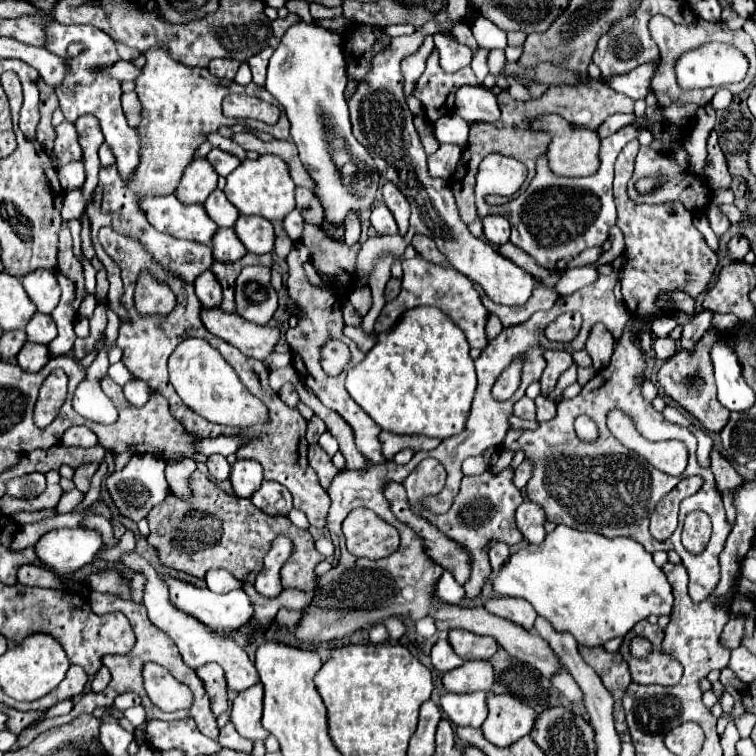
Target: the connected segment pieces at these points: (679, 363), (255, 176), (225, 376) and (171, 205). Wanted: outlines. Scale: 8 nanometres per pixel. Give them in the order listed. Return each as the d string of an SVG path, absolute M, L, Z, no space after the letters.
M713 328L701 338L701 342L695 348L695 354L689 354L687 350L677 352L671 360L667 360L659 370L659 384L663 386L665 394L671 396L675 402L679 402L685 410L689 410L709 432L721 432L729 420L729 410L723 408L715 394L715 380L713 380L713 364L709 360L709 344L713 344L713 336L719 336Z
M259 156L257 160L243 160L239 168L235 168L227 176L225 186L227 200L239 210L239 214L257 214L267 220L283 222L283 218L295 208L295 184L289 176L289 168L285 160L277 156Z
M187 338L173 350L169 356L169 378L179 398L209 422L239 428L265 422L265 406L253 394L249 394L233 368L229 368L223 356L203 338Z
M175 194L143 196L139 208L155 230L167 232L175 238L209 244L217 230L217 224L207 216L201 204L183 204Z

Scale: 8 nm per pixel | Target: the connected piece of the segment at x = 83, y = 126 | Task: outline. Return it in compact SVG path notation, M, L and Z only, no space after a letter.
M91 114L77 118L75 128L77 128L77 134L79 134L79 146L83 150L83 160L85 160L85 170L87 170L83 198L85 198L85 204L89 206L93 202L93 194L95 194L95 188L97 188L97 182L99 182L97 150L103 144L103 134L101 134L97 118L91 116Z

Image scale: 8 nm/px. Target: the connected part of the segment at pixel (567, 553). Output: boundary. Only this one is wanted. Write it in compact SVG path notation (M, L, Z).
M557 526L539 546L525 546L509 558L495 576L493 590L501 596L517 596L533 604L535 612L545 616L559 632L571 632L583 646L601 646L611 638L625 636L637 622L655 614L671 614L673 594L663 570L655 566L651 554L633 538L605 538L595 532L579 532L569 526Z

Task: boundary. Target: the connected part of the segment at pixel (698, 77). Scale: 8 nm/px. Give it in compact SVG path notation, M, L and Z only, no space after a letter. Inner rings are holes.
M721 42L685 52L677 60L677 68L681 64L685 64L685 70L677 72L677 80L683 90L741 82L749 68L749 62L737 48Z

